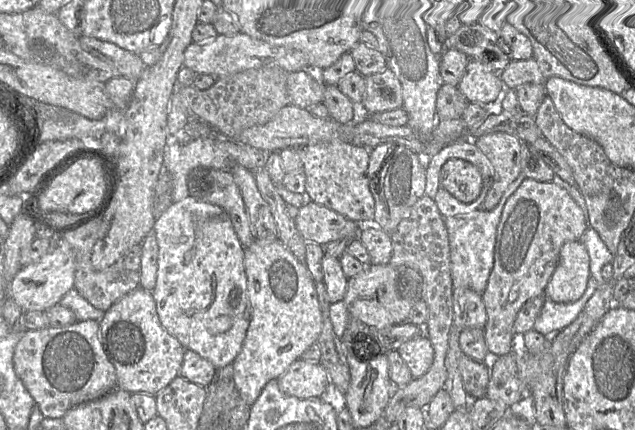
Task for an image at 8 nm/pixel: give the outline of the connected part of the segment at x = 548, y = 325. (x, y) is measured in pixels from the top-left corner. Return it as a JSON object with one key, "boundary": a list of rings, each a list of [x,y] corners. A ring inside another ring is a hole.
{"boundary":[[[590,280],[583,295],[567,306],[547,300],[541,316],[535,321],[533,331],[543,336],[553,331],[562,332],[562,330],[568,327],[583,310],[585,303],[593,294],[595,287],[596,284],[594,280]]]}

